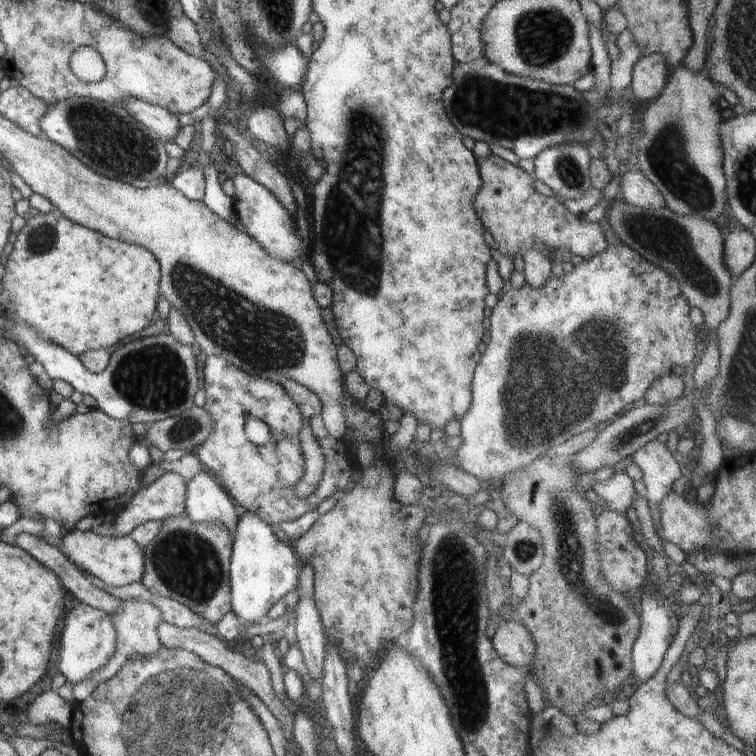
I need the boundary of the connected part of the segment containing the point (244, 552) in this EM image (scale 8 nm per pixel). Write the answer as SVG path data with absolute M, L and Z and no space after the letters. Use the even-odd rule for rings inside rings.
M243 512L233 529L233 548L230 563L230 592L232 612L242 622L259 627L269 618L268 610L292 590L302 576L300 562L294 550L276 537L271 524L254 512Z

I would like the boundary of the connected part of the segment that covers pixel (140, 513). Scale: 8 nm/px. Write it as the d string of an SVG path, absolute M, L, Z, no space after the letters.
M164 472L162 476L152 482L148 488L141 487L134 497L126 506L119 511L116 515L116 522L107 528L102 527L98 529L103 534L123 536L130 535L130 532L136 528L139 524L148 521L164 521L165 519L172 518L172 516L180 516L180 514L185 514L186 505L184 504L186 500L186 481L176 474L176 472Z

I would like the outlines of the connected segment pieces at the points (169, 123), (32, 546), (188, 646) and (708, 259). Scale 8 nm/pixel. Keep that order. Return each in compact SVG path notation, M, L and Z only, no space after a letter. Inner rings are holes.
M132 100L128 104L128 110L138 122L142 122L146 128L156 132L163 142L174 140L181 129L177 115L156 104L152 106L152 103Z
M30 533L18 534L14 544L28 552L40 564L44 564L44 568L54 572L58 576L62 588L78 602L101 610L108 615L116 614L120 610L120 606L122 606L120 598L114 598L108 592L90 584L90 580L82 575L62 552L58 552L54 545L50 546Z
M162 621L158 624L156 634L158 634L162 646L166 646L166 648L181 648L182 650L192 652L192 654L196 654L196 656L199 656L204 662L222 668L224 672L227 672L236 681L250 688L250 690L252 690L252 692L254 692L254 694L256 694L266 705L266 708L270 710L274 718L278 720L278 724L280 724L280 728L284 730L284 734L288 736L290 744L292 744L292 746L297 744L293 734L294 714L290 714L293 709L291 709L292 707L288 703L285 703L284 700L278 698L274 693L274 689L272 689L272 684L270 682L270 673L262 660L260 660L260 662L257 662L255 659L250 660L243 652L233 652L229 650L222 642L222 638L218 635L210 635L209 633L196 629L183 629L172 626L166 621Z
M614 199L607 208L606 216L622 244L635 249L654 266L666 270L678 282L689 306L702 310L703 325L712 338L720 324L728 318L730 289L734 281L724 262L724 240L716 224L698 216L680 216L667 207L639 208Z

